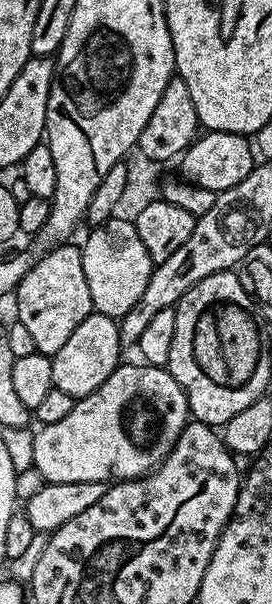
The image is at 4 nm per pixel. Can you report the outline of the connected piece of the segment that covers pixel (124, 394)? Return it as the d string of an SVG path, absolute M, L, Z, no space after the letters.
M120 363L93 394L76 399L66 418L38 429L40 432L31 444L31 460L46 483L136 480L152 472L170 454L181 430L189 423L187 399L166 367L138 363Z

